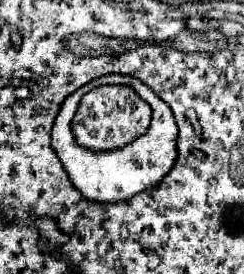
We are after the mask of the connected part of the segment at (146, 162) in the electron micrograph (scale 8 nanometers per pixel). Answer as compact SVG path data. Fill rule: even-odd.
M111 73L111 75L103 75L103 77L97 77L95 81L89 81L85 83L83 87L79 87L73 95L69 95L63 105L61 105L61 111L55 119L55 125L53 125L53 131L51 131L51 147L53 151L57 153L59 161L63 163L71 183L75 185L75 189L87 199L87 201L95 201L95 203L119 203L119 201L127 201L155 185L159 185L159 181L163 181L163 177L173 169L175 165L175 159L177 159L177 123L175 123L175 117L173 117L173 111L171 107L167 107L167 103L163 103L163 99L159 99L145 83L141 83L139 79L131 77L131 75L119 75L119 73ZM99 85L129 85L137 91L137 95L141 99L145 99L151 109L153 109L153 119L151 119L151 125L149 125L149 131L139 137L137 141L129 143L127 147L123 149L115 149L111 153L91 153L83 147L79 147L75 143L75 137L71 133L71 119L77 111L77 105L81 101L81 97L91 91L93 87L99 87Z

